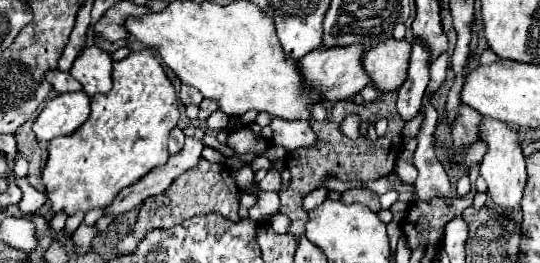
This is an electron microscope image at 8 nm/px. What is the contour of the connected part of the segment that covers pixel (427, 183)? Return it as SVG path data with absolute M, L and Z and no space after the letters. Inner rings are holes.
M429 100L424 104L424 122L416 136L418 148L414 152L414 166L418 168L418 180L414 188L420 200L428 200L434 196L447 196L452 186L444 166L440 164L434 152L436 124L438 124L438 114Z

